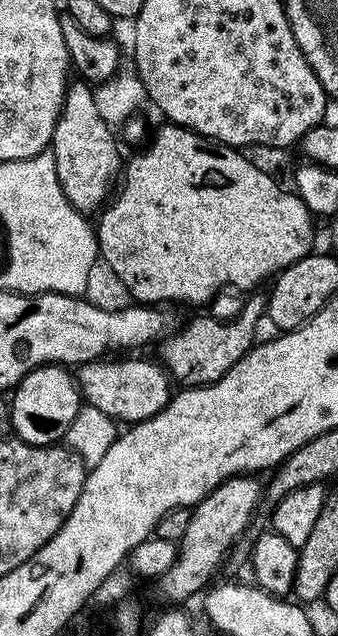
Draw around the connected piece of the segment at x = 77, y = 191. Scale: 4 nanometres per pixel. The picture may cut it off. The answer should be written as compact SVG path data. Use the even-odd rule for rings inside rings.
M76 80L69 85L50 147L64 195L81 212L99 211L113 197L122 174L122 158L120 162L120 150L112 135L113 127L98 114L92 92L93 87L84 80Z

